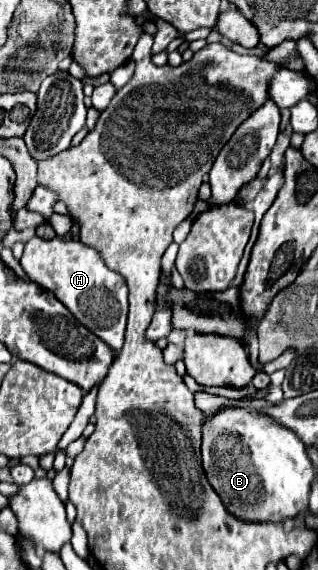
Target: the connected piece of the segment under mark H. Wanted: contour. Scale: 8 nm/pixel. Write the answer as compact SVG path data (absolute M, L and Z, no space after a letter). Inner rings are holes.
M32 237L24 247L20 263L34 283L52 291L72 315L96 333L96 337L100 337L110 349L122 349L128 317L128 287L122 275L104 265L96 249L86 247L80 241L62 241L60 237L54 237L52 241Z

